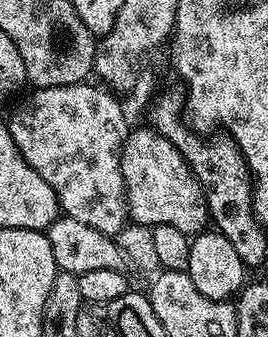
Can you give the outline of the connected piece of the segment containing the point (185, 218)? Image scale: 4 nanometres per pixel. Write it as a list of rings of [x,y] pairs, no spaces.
[[[133,127],[129,131],[120,154],[120,172],[131,223],[174,226],[189,234],[199,234],[209,227],[208,203],[196,175],[179,150],[155,128]]]

